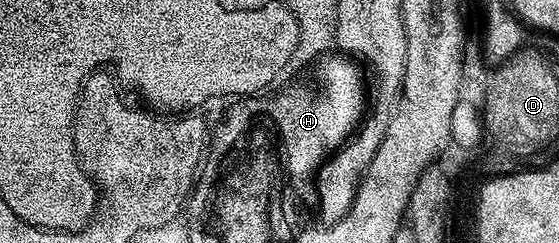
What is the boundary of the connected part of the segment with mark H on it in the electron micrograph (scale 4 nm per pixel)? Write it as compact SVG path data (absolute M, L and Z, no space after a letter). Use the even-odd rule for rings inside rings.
M335 53L324 58L314 71L314 87L306 87L300 91L278 95L274 101L278 118L281 120L282 130L285 132L284 149L288 166L291 168L296 184L304 185L309 182L308 171L316 169L325 160L326 154L335 152L345 144L361 124L368 107L368 93L364 89L364 77L359 68L361 66L349 56Z

